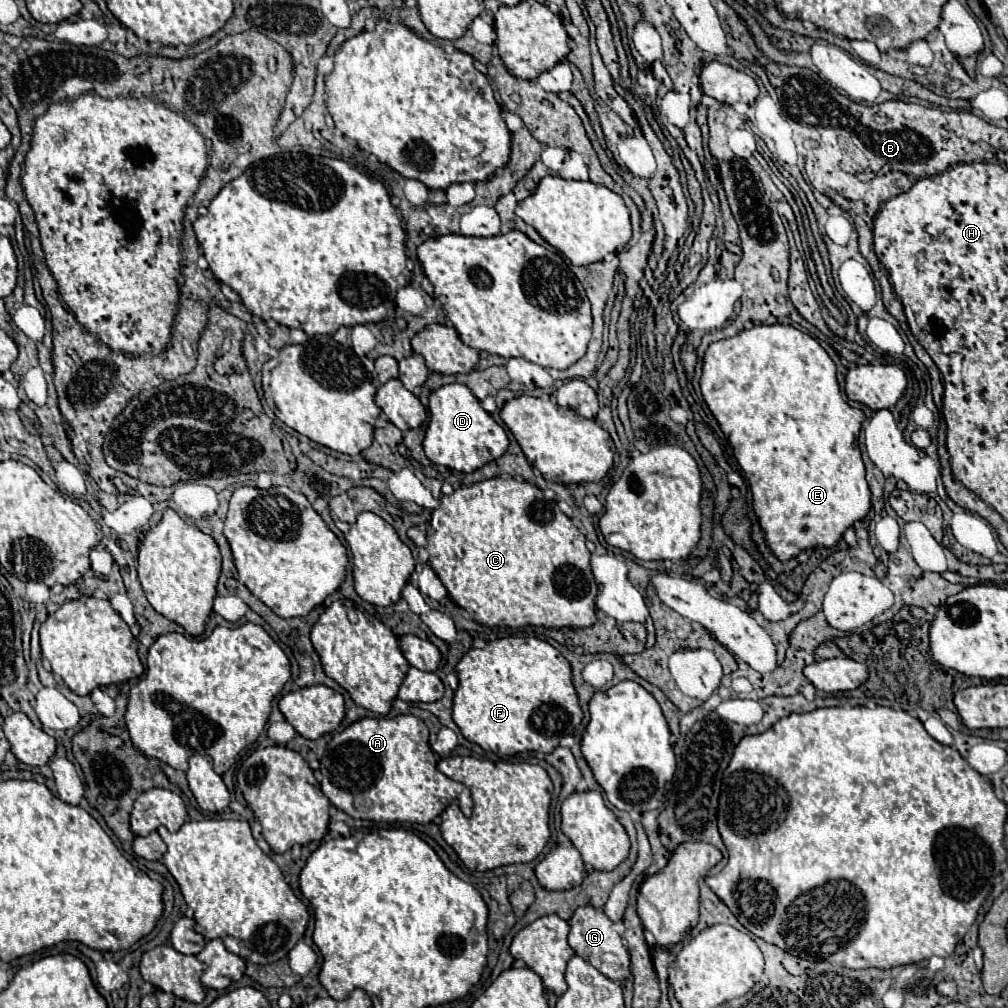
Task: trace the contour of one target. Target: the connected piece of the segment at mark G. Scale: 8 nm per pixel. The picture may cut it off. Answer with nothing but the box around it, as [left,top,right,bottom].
[569,906,631,982]

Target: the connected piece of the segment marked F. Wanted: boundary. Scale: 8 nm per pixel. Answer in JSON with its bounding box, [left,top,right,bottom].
[453,636,583,756]

